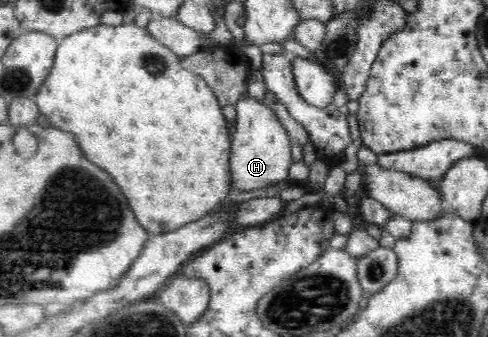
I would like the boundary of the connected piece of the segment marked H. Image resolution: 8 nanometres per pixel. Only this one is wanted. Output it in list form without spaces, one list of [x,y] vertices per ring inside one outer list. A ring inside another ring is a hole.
[[[247,97],[238,102],[238,122],[231,128],[231,186],[241,191],[258,190],[277,185],[289,177],[292,164],[292,139],[278,121],[276,113],[264,104]]]

